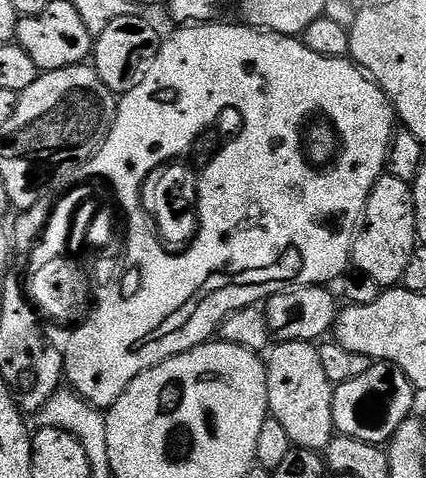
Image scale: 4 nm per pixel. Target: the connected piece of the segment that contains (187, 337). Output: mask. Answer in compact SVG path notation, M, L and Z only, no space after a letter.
M196 24L182 26L170 37L161 41L152 66L148 66L148 74L144 74L144 82L131 92L125 93L117 101L114 114L114 124L110 128L108 138L94 155L92 167L102 176L110 176L114 184L118 184L118 192L122 192L122 200L126 200L126 208L136 210L138 199L138 180L146 176L147 170L152 170L158 160L166 160L173 152L182 152L186 144L190 144L190 136L202 128L202 124L210 124L214 120L214 112L218 108L226 108L226 104L234 104L234 108L242 108L242 116L246 116L246 136L234 144L227 152L222 152L218 160L214 160L214 168L206 172L204 185L204 207L202 208L202 236L198 244L194 244L194 252L190 256L182 256L182 260L170 260L170 256L162 256L160 246L148 246L145 238L135 240L132 246L132 257L114 282L114 288L105 292L101 306L93 306L88 315L77 325L78 336L74 336L64 347L64 380L73 391L77 392L92 408L108 410L124 394L124 390L140 374L152 370L160 362L173 356L184 354L196 346L213 341L223 322L236 310L253 308L261 305L267 298L278 292L287 291L295 285L300 288L311 286L326 286L338 275L351 267L354 250L354 233L360 227L362 212L366 209L368 194L372 194L372 186L386 172L386 155L390 149L390 139L396 131L396 113L390 99L382 93L381 88L349 58L324 58L303 44L301 39L293 36L278 35L275 32L261 31L239 24Z

